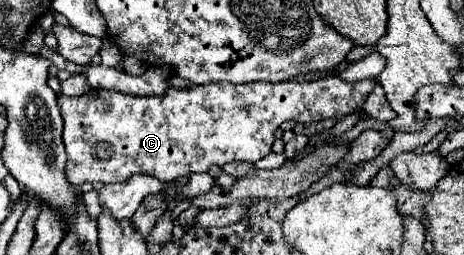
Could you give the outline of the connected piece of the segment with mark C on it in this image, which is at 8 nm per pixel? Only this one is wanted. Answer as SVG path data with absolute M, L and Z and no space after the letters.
M336 75L310 81L310 83L206 83L192 89L170 89L164 95L140 97L120 91L92 89L80 97L58 95L58 105L64 119L64 145L66 145L66 177L74 187L82 183L124 183L134 173L148 173L160 181L176 181L190 173L208 171L210 165L226 165L232 161L256 163L270 153L274 143L274 131L284 121L314 123L322 119L342 119L350 113L362 111L366 95L374 91L378 79L346 83Z

